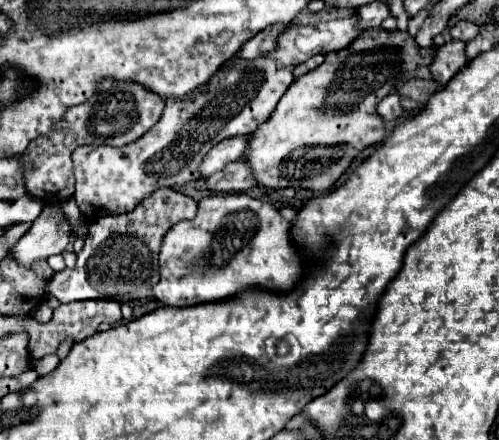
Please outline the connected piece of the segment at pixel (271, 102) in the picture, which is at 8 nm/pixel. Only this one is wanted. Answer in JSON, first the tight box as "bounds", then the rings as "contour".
{"bounds":[72,16,360,220],"contour":[[[356,16],[342,18],[342,20],[330,20],[330,22],[320,22],[314,26],[300,26],[292,24],[286,30],[280,32],[280,38],[276,38],[276,50],[254,58],[254,60],[244,60],[236,58],[234,62],[226,62],[206,84],[206,90],[202,94],[196,94],[196,98],[186,98],[186,100],[168,100],[166,108],[162,112],[162,118],[158,124],[148,130],[142,138],[136,142],[114,148],[114,146],[80,146],[72,154],[74,162],[74,174],[76,174],[76,192],[74,198],[78,202],[80,212],[88,218],[94,220],[96,214],[122,214],[134,210],[144,198],[148,198],[154,190],[158,188],[180,188],[192,180],[198,178],[198,166],[204,158],[204,154],[218,142],[230,136],[246,136],[252,134],[276,108],[278,100],[282,94],[288,90],[292,82],[292,70],[306,62],[314,54],[328,54],[342,50],[344,46],[352,44],[352,40],[360,34],[354,26]]]}

